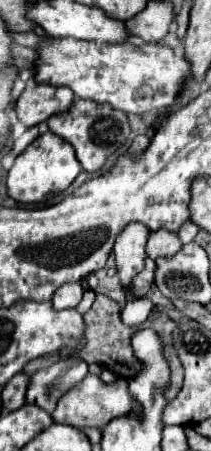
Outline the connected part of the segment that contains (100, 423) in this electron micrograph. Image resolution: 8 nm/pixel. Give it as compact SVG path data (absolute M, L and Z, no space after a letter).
M87 375L75 389L65 393L61 401L57 403L57 409L53 411L53 421L55 423L65 423L77 429L85 427L105 427L111 419L117 419L121 415L127 417L141 417L141 409L137 409L137 401L133 401L129 393L129 381L127 379L117 379L115 383L103 383L97 381L95 375Z

